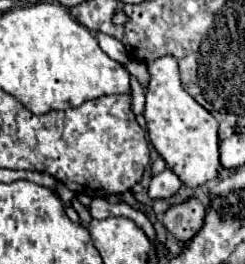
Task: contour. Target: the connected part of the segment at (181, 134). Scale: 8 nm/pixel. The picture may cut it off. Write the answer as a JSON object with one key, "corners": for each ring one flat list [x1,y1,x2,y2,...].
{"corners":[[163,55,149,65,149,89,145,105,147,133,157,153,167,161,167,167,187,187,201,187,217,177,219,171,219,123,183,89,179,77,179,65,171,55]]}

